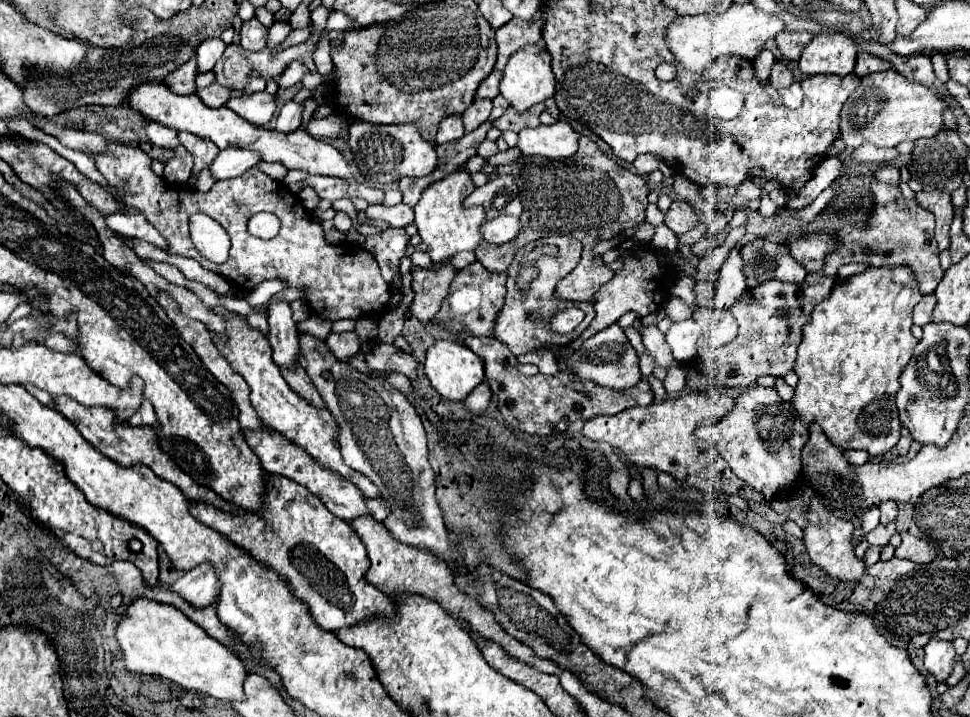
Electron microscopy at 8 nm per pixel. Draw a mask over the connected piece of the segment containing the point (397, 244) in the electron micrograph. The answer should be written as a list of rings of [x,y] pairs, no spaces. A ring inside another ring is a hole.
[[[390,228],[390,230],[384,230],[380,236],[366,238],[366,244],[364,244],[364,248],[376,256],[384,280],[394,288],[402,286],[400,258],[404,256],[408,242],[410,242],[410,236],[404,232],[404,228]]]

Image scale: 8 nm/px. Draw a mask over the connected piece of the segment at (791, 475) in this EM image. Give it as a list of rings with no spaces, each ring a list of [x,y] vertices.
[[[754,386],[736,398],[734,408],[718,424],[696,430],[696,436],[714,444],[732,472],[772,502],[780,494],[780,488],[790,486],[798,478],[802,468],[798,454],[802,454],[808,440],[808,430],[800,422],[792,402],[784,402],[774,388]]]

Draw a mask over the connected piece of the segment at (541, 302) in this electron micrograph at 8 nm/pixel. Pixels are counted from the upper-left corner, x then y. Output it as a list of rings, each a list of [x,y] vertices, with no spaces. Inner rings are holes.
[[[552,236],[552,238],[546,238],[546,242],[556,244],[556,246],[560,248],[560,254],[558,254],[558,256],[542,256],[542,258],[538,258],[538,260],[534,262],[534,266],[536,266],[536,270],[538,270],[538,278],[532,280],[528,292],[522,292],[522,290],[518,290],[518,286],[516,286],[518,266],[520,266],[520,260],[522,260],[524,252],[526,252],[526,250],[532,250],[532,248],[534,248],[536,244],[540,244],[540,242],[530,242],[530,244],[526,244],[524,248],[516,250],[514,260],[512,260],[512,264],[510,264],[510,268],[508,268],[508,282],[506,282],[508,294],[506,294],[506,304],[504,304],[502,312],[500,312],[500,318],[498,318],[496,328],[494,328],[494,338],[506,342],[508,348],[510,348],[510,352],[516,354],[516,356],[526,354],[526,352],[532,352],[532,350],[538,350],[538,348],[566,346],[566,344],[570,344],[572,340],[576,340],[576,338],[588,328],[588,324],[590,324],[592,318],[594,318],[594,306],[592,306],[590,302],[578,302],[578,308],[584,310],[586,316],[584,316],[584,320],[578,324],[578,328],[576,328],[572,334],[560,336],[560,334],[552,334],[552,332],[546,330],[544,318],[550,318],[558,308],[560,308],[560,310],[570,308],[570,304],[568,304],[568,302],[564,304],[562,298],[558,298],[554,290],[556,290],[556,282],[560,280],[560,276],[566,276],[566,274],[578,264],[580,252],[582,252],[580,242],[578,242],[576,238],[570,238],[570,236]],[[528,312],[532,314],[530,322],[528,322]]]

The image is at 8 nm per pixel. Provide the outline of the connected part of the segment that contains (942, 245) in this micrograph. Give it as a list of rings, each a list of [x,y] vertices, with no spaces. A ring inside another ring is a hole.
[[[940,190],[920,192],[916,194],[916,200],[920,202],[920,206],[936,216],[936,242],[940,250],[946,250],[950,246],[950,224],[954,220],[954,206],[950,194]]]

